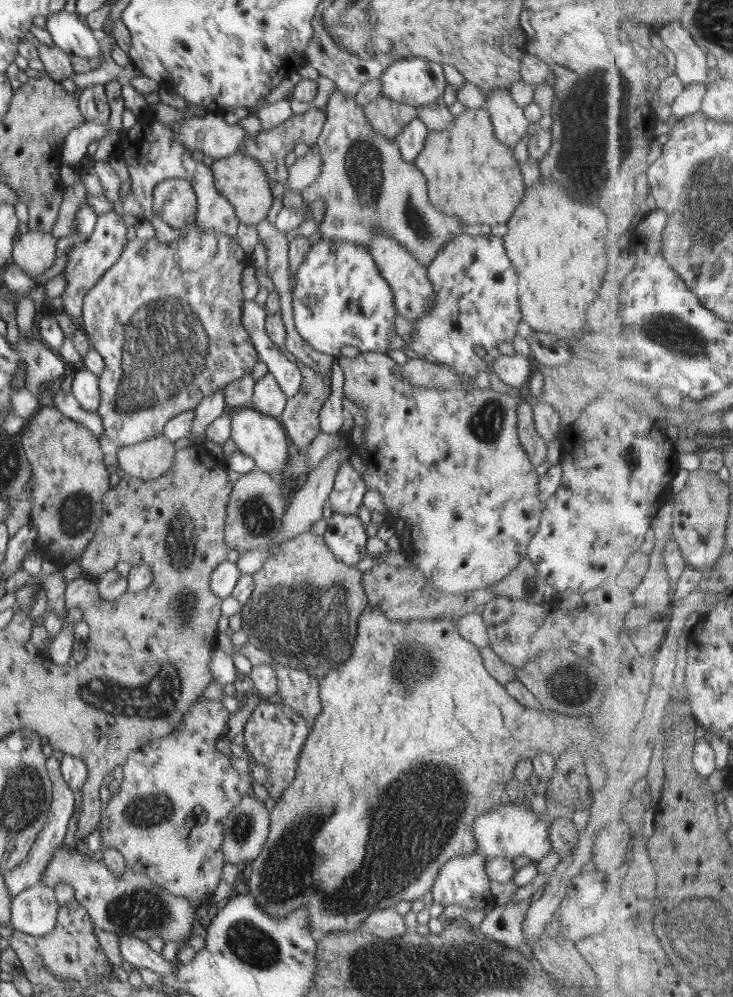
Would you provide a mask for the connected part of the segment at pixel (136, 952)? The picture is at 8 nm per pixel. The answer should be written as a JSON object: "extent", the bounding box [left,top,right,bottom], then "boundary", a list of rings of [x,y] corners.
{"extent":[118,935,177,978],"boundary":[[[118,935],[120,942],[120,954],[136,968],[146,968],[158,973],[162,977],[170,978],[176,973],[177,962],[169,962],[165,958],[153,952],[146,941],[142,941],[129,935]]]}

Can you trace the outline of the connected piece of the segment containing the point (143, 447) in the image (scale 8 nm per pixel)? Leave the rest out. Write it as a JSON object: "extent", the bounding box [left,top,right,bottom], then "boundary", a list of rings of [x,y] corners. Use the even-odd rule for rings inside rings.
{"extent":[117,434,176,480],"boundary":[[[158,434],[146,443],[120,447],[117,452],[118,468],[121,474],[140,480],[160,479],[170,473],[176,452],[174,442]]]}

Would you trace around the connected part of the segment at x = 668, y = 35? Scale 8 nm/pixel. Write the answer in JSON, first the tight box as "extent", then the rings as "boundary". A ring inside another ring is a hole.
{"extent":[659,20,710,85],"boundary":[[[680,20],[668,23],[659,29],[666,45],[676,53],[677,73],[688,85],[710,80],[710,60],[705,48],[698,44],[689,28]]]}

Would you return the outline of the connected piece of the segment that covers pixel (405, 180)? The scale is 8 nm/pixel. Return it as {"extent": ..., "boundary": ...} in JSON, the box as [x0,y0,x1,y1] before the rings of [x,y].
{"extent":[301,87,466,266],"boundary":[[[337,87],[329,97],[325,107],[326,121],[316,142],[322,159],[321,171],[310,188],[302,190],[301,194],[308,206],[319,198],[326,204],[319,226],[321,236],[349,241],[356,245],[362,244],[368,248],[373,239],[371,234],[377,228],[383,228],[385,232],[395,236],[395,240],[408,250],[416,261],[428,266],[449,240],[463,232],[466,224],[432,206],[427,195],[426,177],[415,163],[406,162],[401,157],[396,140],[386,138],[374,130],[363,112],[363,105],[358,104],[355,97],[344,95]]]}

